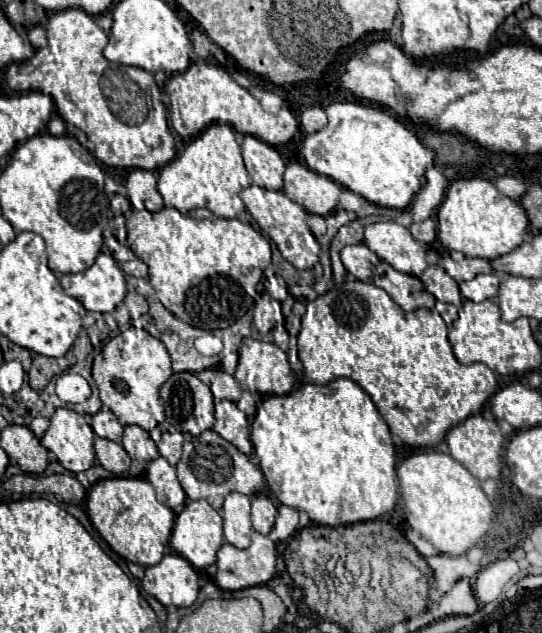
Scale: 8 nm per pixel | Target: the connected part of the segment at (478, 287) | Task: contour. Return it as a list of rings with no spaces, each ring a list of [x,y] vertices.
[[[479,275],[471,281],[463,281],[461,285],[463,297],[479,303],[485,299],[493,299],[499,291],[499,277],[497,275]]]

